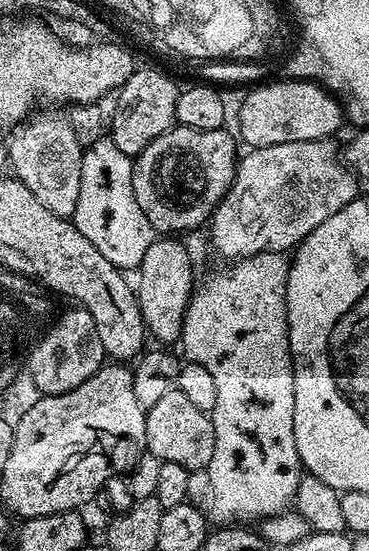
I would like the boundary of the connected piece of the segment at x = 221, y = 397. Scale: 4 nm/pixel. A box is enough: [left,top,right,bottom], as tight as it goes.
[180,250,304,524]

